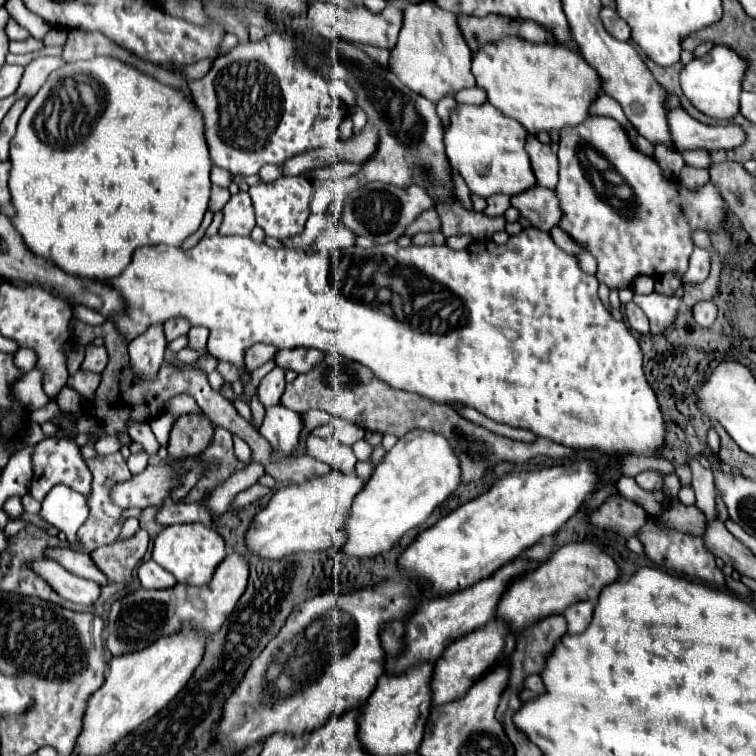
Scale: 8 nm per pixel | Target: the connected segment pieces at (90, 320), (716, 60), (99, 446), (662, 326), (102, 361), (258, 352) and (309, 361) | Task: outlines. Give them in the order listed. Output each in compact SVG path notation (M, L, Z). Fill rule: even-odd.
M76 305L74 307L74 317L77 320L93 326L101 325L104 321L106 321L106 319L104 320L102 314L89 309L84 305Z
M714 45L706 55L690 61L680 73L680 87L684 95L698 107L702 113L714 119L732 119L740 113L740 93L742 93L742 77L746 77L746 57L738 57L734 49L726 49L726 45Z
M98 437L98 441L94 441L94 449L100 455L110 455L110 453L116 453L120 449L120 443L116 437Z
M660 293L634 295L634 303L650 319L650 329L654 335L670 329L676 323L676 317L678 317L680 305L682 305L678 297L666 297Z
M86 345L86 357L82 363L82 371L92 371L92 373L102 373L108 363L108 355L104 347L94 347Z
M252 345L244 355L244 365L248 371L258 369L262 363L272 359L276 353L274 345Z
M282 349L276 353L276 365L296 373L308 373L322 357L326 357L326 353L318 353L316 349Z

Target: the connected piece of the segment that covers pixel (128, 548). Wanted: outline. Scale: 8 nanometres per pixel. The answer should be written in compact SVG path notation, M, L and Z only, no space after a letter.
M138 529L130 539L118 539L110 545L98 547L90 553L94 565L110 579L110 581L126 581L130 583L132 569L142 561L148 549L148 533Z

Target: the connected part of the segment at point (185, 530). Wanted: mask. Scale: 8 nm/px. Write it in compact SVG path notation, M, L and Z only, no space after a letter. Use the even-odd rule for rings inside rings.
M188 523L188 525L172 525L164 527L156 539L152 549L152 559L170 571L178 583L186 585L206 585L214 573L214 567L226 557L224 539L212 529L202 523Z

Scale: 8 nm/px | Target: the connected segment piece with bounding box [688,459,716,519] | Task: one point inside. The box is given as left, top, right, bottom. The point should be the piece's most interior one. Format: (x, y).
(702, 479)

